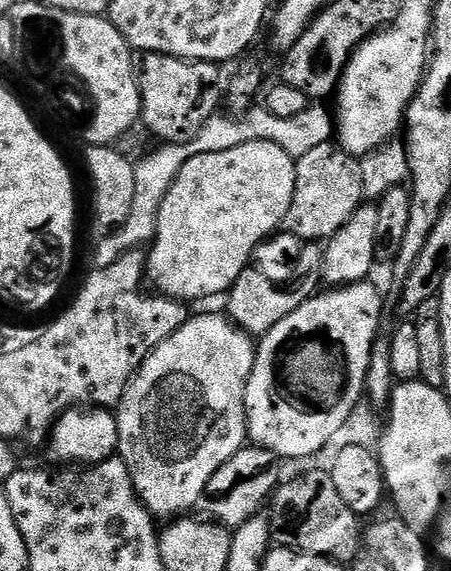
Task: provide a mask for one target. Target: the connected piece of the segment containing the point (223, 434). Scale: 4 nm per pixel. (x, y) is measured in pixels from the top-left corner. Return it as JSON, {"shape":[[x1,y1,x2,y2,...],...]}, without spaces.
{"shape":[[225,313,198,314,195,318,194,315,187,317,186,323,160,343,134,373,134,379,116,407,116,454,132,476,138,499,155,519,170,520,193,511,208,480,212,480,218,469,247,445,246,389,248,376,252,376,255,353,255,339,238,329]]}

